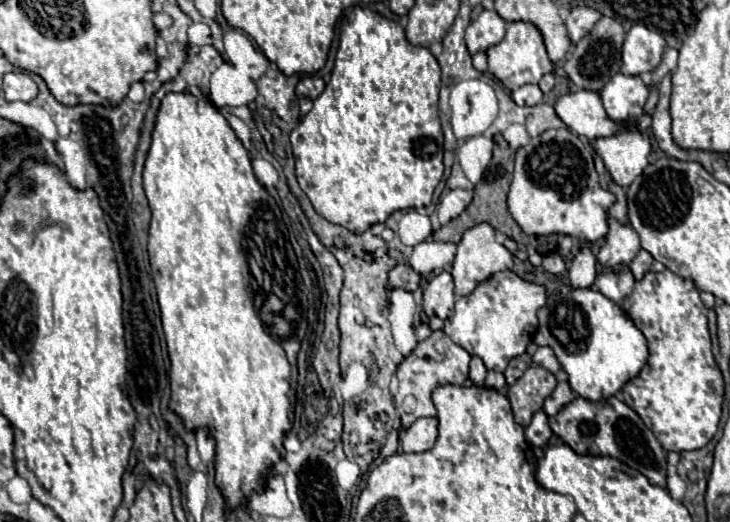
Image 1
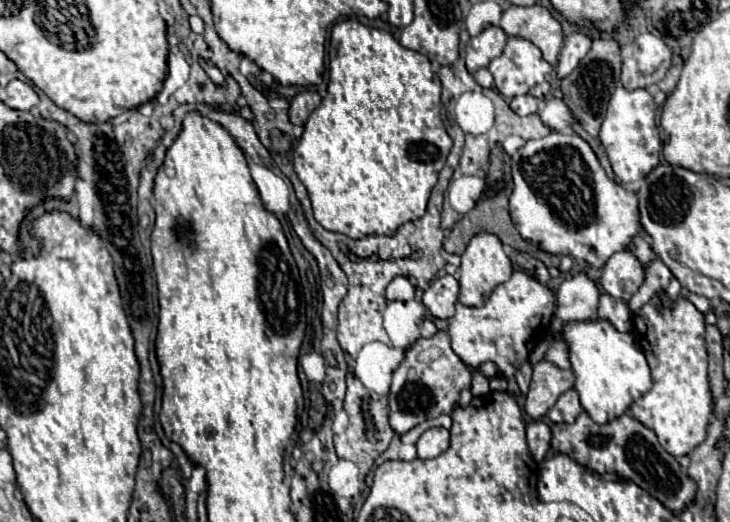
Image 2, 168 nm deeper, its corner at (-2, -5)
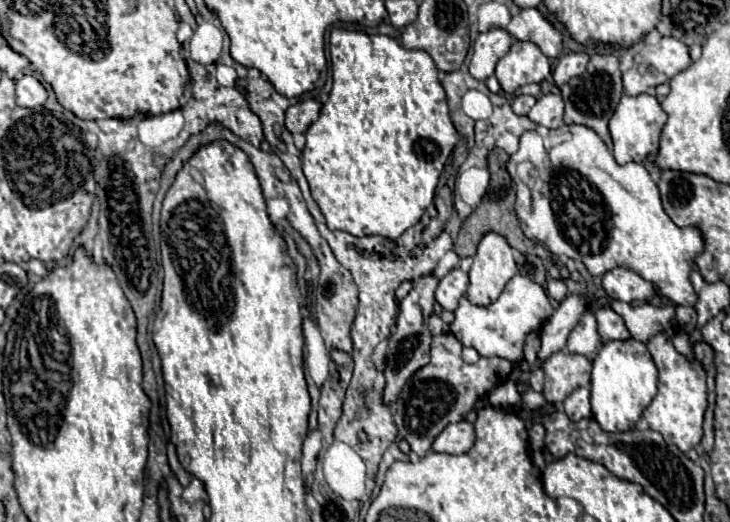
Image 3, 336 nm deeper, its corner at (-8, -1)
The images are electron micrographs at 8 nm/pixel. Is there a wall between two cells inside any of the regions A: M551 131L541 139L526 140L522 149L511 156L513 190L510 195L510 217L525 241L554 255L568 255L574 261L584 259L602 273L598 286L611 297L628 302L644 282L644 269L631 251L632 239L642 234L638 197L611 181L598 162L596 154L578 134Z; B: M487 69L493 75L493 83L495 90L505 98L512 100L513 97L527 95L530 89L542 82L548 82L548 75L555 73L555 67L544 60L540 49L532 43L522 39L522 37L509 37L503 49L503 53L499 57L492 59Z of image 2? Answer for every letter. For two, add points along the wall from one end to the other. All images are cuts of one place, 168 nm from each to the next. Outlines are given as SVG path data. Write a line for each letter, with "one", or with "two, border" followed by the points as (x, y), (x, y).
A: two, border (630, 250), (618, 250), (599, 270)
B: one

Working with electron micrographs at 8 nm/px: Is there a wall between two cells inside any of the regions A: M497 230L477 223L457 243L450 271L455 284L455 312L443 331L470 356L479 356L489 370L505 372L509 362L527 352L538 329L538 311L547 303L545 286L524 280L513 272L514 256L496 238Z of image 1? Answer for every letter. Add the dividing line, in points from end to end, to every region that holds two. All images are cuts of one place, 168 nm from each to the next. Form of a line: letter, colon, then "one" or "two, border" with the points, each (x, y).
A: two, border (511, 271), (509, 269), (497, 271), (486, 277), (466, 295), (456, 296)

